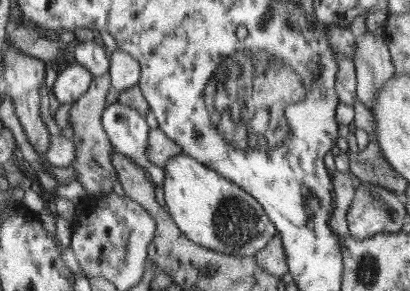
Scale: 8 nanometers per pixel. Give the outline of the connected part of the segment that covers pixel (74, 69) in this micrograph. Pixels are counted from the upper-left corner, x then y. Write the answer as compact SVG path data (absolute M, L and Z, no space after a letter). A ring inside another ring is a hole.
M77 63L70 64L58 73L56 82L53 84L53 93L61 105L73 103L90 89L92 81L93 76L85 67Z

